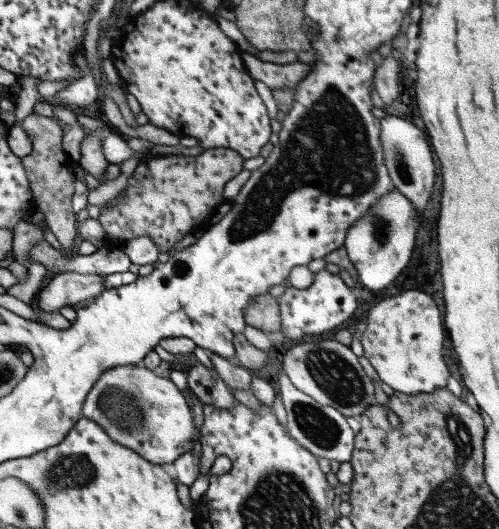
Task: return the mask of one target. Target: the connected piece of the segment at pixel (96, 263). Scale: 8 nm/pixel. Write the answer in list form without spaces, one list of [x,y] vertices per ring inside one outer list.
[[[38,241],[38,245],[32,249],[30,261],[36,261],[38,265],[42,265],[50,277],[60,273],[108,277],[110,273],[128,273],[128,267],[132,265],[130,259],[122,251],[116,251],[114,247],[102,247],[90,255],[64,257],[62,253],[52,251],[46,241]]]

